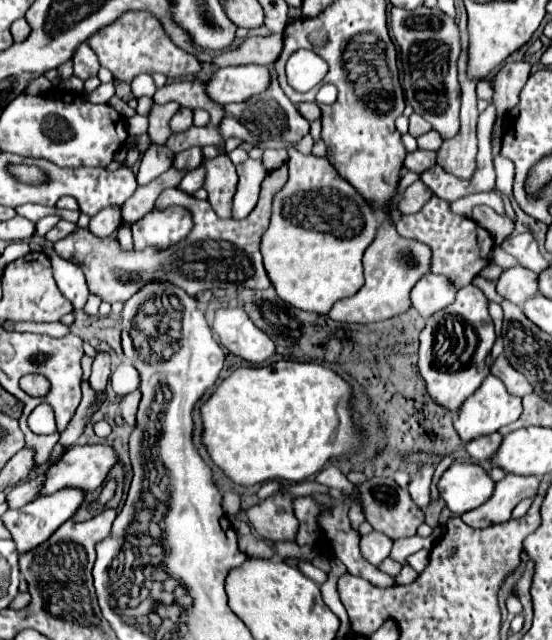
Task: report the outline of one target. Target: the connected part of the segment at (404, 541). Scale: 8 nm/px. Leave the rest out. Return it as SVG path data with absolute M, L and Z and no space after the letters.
M439 526L433 530L433 534L429 538L421 538L421 536L411 536L411 538L401 538L393 542L393 550L391 550L391 558L395 558L397 562L405 564L405 558L417 550L431 550L433 544L437 540L441 540L441 536L445 536L445 528Z

